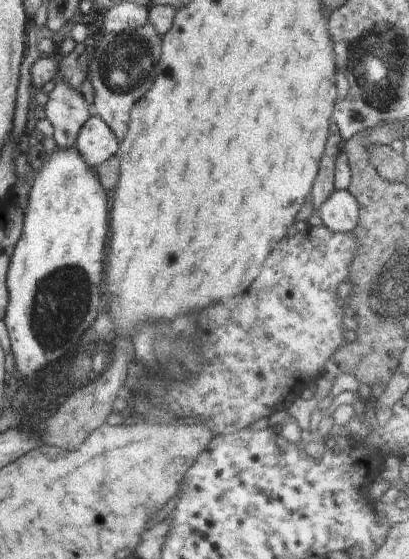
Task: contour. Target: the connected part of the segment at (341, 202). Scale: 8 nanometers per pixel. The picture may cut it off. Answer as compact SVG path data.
M337 191L319 207L323 225L331 231L351 232L359 223L358 201L348 191Z

